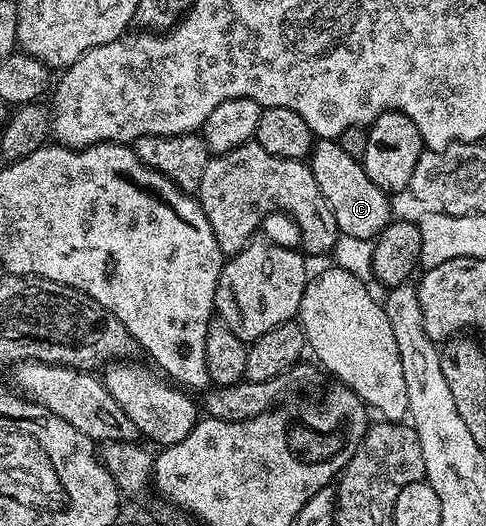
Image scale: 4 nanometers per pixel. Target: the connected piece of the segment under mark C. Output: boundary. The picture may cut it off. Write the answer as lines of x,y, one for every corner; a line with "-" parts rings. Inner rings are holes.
320,139
312,147
309,163
313,178
317,178
317,186
321,186
321,194
325,194
325,202
329,202
329,206
333,210
333,218
337,218
337,226
342,235
374,241
375,237
379,235
379,231
386,224
391,223
393,213
391,213
391,204
387,201
390,200
388,193
382,192
369,178
369,174
365,174
362,163
349,158
349,154
345,154
345,150
341,150
341,146
335,140

